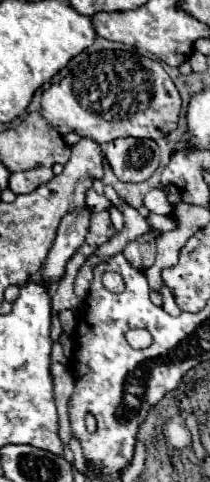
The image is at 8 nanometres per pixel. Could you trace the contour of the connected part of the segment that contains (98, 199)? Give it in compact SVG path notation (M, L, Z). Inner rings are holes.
M93 188L87 190L87 206L91 212L101 212L109 206L109 200L103 194L97 194Z

